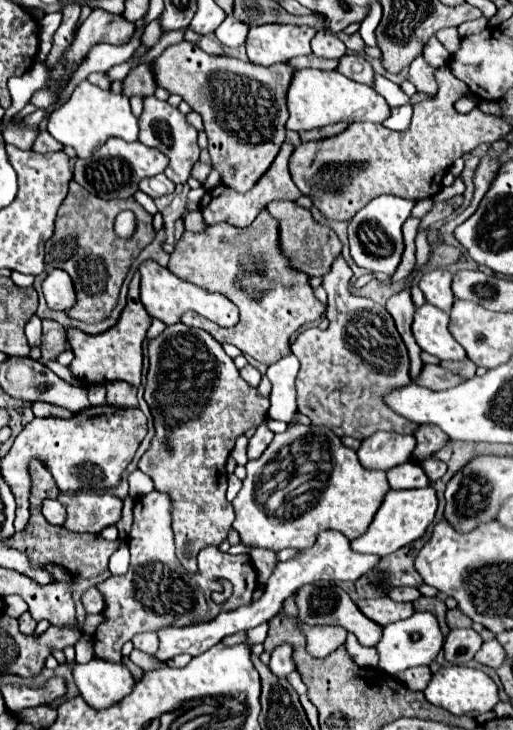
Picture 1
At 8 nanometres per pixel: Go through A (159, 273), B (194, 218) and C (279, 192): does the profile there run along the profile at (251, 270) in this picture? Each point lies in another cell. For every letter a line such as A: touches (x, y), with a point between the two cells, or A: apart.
A: touches (208, 290)
B: touches (200, 232)
C: touches (237, 226)

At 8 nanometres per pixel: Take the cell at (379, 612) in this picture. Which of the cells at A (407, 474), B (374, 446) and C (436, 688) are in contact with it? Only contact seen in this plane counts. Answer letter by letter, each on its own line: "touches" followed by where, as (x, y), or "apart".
A: apart
B: apart
C: apart

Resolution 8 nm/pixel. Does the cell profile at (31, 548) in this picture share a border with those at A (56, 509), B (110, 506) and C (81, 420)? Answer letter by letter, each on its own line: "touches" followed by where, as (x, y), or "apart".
A: touches (43, 514)
B: touches (78, 531)
C: touches (32, 486)

